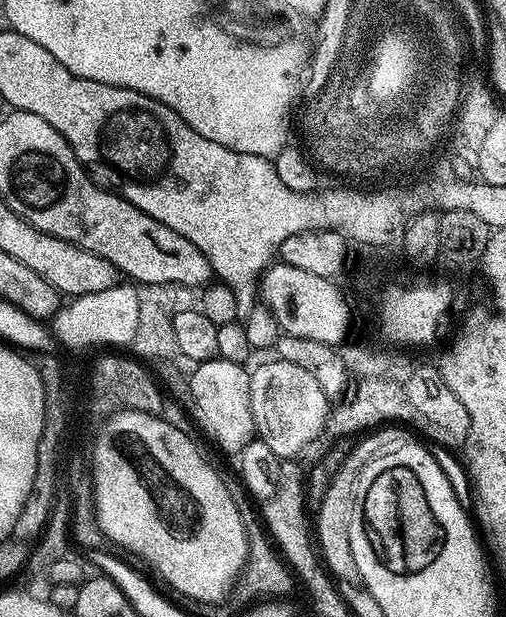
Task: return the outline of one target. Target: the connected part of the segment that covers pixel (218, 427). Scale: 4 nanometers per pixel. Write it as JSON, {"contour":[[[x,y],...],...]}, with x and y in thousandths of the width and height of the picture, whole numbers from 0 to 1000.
{"contour":[[[431,577],[419,585],[395,587],[375,608],[374,630],[381,643],[379,661],[389,663],[387,681],[445,734],[474,737],[504,710],[492,609],[494,600],[484,592],[443,585]]]}

